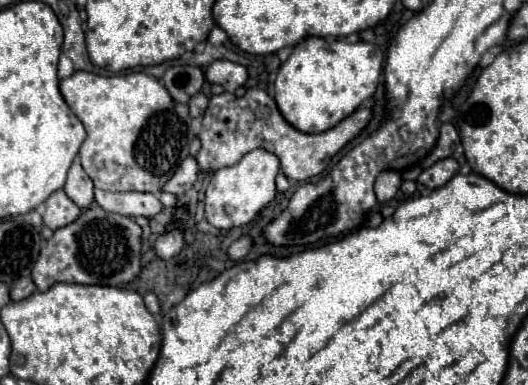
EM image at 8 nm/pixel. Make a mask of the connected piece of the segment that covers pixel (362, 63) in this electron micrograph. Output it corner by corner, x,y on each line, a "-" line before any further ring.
312,36
298,42
288,60
280,66
278,78
274,82
274,100
286,122
296,130
320,134
336,126
376,92
382,64
384,54
376,44
348,44
336,38

